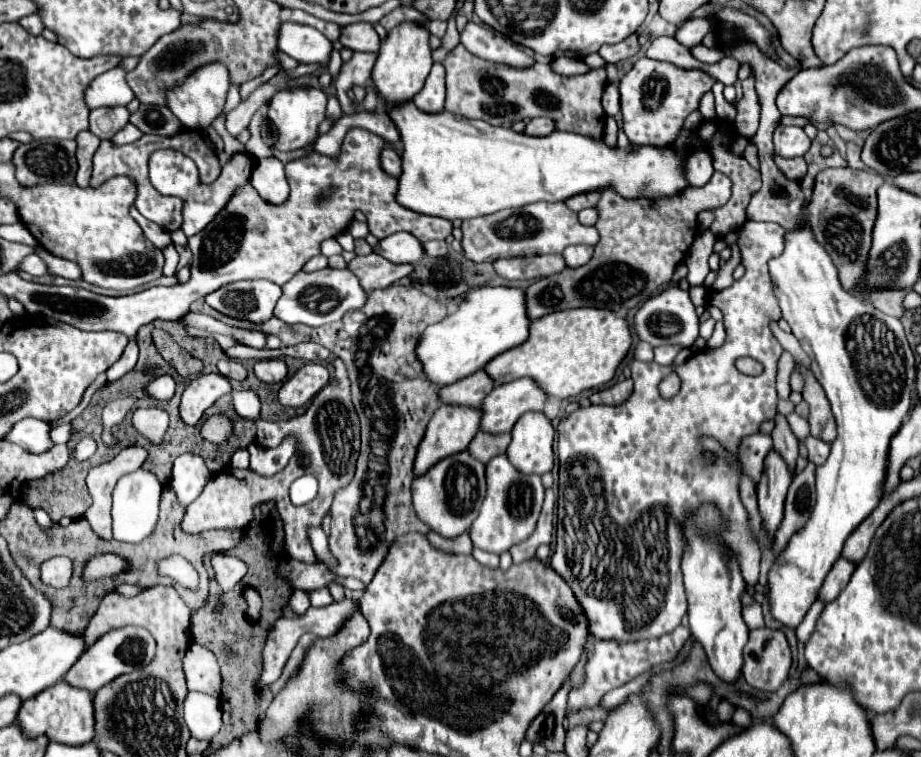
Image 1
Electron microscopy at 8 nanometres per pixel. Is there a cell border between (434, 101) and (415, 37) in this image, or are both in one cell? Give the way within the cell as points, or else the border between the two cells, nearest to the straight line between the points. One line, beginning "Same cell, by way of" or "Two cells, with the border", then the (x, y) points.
Two cells, with the border (412, 101), (424, 88), (424, 83), (432, 70), (433, 62)

